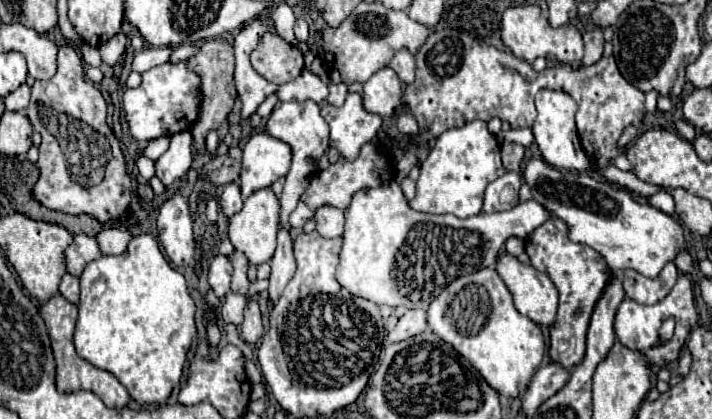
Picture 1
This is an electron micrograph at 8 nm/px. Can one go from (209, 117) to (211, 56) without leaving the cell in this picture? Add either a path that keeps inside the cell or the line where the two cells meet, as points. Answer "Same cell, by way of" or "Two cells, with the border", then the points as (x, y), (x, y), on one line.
Same cell, by way of (220, 85)

